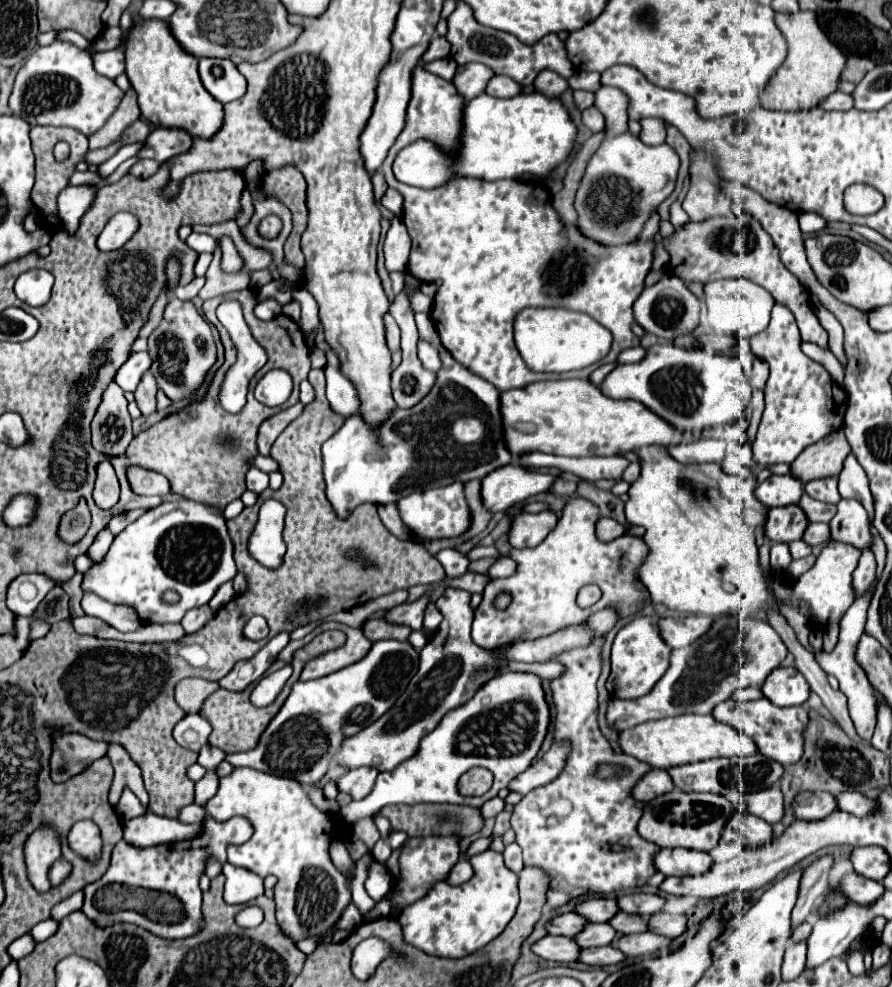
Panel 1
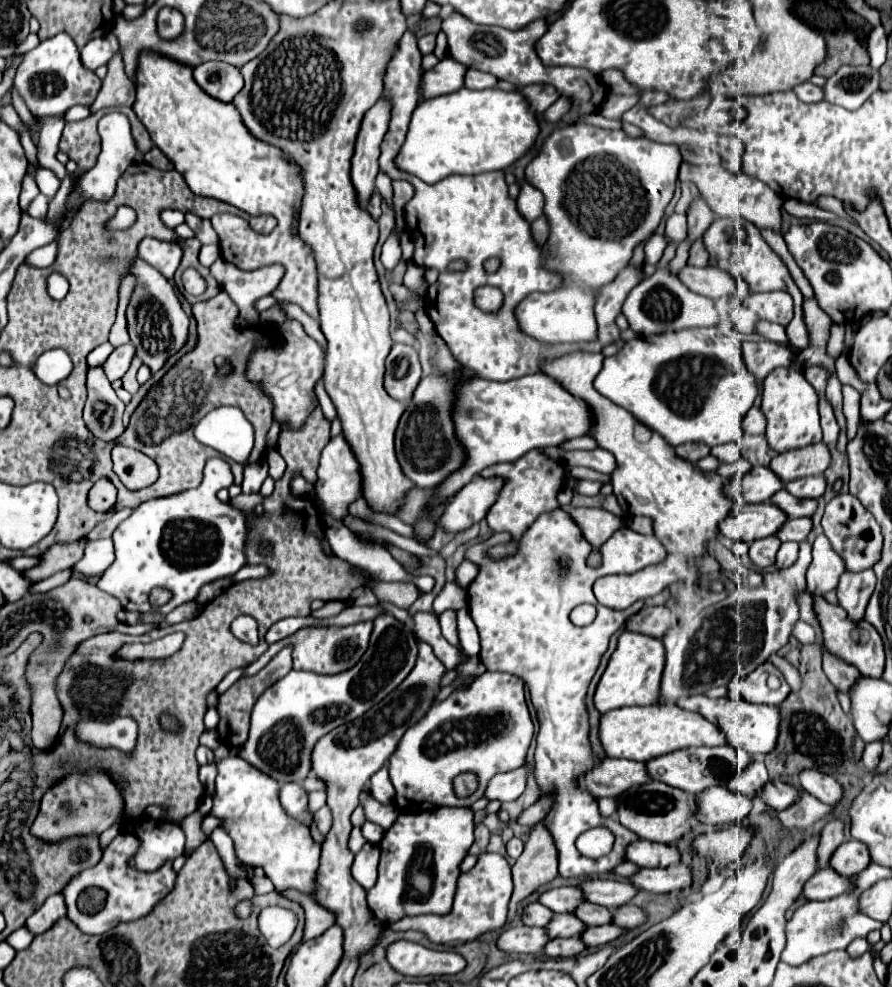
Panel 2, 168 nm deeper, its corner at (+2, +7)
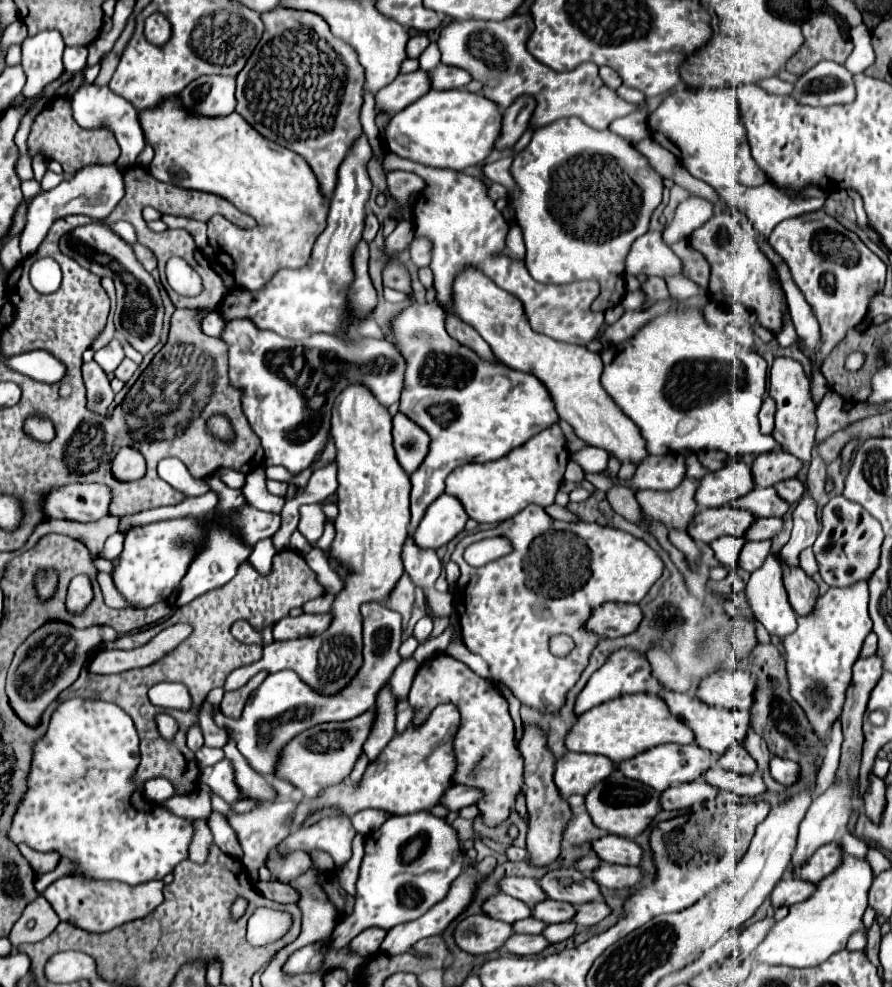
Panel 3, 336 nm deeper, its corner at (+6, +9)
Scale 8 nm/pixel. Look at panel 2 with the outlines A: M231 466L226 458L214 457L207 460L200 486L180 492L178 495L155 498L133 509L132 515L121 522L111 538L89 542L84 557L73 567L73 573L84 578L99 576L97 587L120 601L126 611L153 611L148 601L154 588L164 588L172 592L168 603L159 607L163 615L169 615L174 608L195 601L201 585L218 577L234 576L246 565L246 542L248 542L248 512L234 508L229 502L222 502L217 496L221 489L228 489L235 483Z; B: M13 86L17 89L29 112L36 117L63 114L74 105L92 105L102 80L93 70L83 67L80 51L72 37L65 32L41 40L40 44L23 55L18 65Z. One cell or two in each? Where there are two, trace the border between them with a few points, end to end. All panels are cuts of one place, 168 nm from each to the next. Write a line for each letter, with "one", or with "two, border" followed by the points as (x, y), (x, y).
A: two, border (112, 538), (114, 559), (100, 575)
B: one

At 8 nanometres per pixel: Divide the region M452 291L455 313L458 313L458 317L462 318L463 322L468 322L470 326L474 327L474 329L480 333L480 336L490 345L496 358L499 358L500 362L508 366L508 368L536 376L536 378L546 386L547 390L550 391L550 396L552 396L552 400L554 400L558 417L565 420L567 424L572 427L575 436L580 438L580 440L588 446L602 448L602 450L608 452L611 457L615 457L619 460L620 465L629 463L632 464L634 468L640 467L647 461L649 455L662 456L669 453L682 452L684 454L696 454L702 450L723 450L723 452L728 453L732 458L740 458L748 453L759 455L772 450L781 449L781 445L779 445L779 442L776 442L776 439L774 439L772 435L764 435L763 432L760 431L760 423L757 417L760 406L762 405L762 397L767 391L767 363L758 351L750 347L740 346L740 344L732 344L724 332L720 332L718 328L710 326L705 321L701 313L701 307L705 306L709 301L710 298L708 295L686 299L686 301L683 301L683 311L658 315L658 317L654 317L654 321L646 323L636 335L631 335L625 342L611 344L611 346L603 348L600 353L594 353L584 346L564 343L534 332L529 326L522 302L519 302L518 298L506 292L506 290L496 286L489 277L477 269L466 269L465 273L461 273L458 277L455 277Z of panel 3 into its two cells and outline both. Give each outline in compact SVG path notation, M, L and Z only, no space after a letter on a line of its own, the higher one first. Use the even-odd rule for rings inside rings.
M466 269L465 273L455 277L452 291L453 306L458 317L462 318L463 322L468 322L480 333L480 336L488 342L492 352L503 365L519 372L533 374L546 386L552 400L554 400L558 417L572 427L577 438L580 438L588 446L602 448L611 457L619 460L620 465L629 463L635 468L647 461L649 453L642 432L630 418L626 417L626 414L622 413L622 409L619 409L619 406L602 388L603 363L599 353L591 352L584 346L564 343L534 332L529 326L522 302L519 302L518 298L506 290L496 286L489 277L477 269Z
M708 295L688 298L683 301L683 311L658 315L636 335L625 342L611 344L599 353L603 363L602 388L638 426L651 456L723 450L732 458L740 458L748 453L759 455L781 449L772 435L760 431L757 417L767 391L767 363L758 351L732 344L724 332L705 321L701 307L709 299Z

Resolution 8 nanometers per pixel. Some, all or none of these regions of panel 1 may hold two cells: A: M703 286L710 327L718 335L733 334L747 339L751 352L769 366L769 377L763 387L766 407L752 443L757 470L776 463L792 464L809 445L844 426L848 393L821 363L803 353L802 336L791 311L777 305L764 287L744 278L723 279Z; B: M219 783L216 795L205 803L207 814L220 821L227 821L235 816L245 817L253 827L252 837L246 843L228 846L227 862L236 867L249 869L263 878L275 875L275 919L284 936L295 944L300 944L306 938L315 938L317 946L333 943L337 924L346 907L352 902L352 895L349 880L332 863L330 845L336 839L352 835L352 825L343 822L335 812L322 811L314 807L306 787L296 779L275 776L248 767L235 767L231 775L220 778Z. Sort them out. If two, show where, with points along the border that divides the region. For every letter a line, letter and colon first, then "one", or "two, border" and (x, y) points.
A: two, border (776, 305), (771, 309), (767, 326), (749, 340)
B: one

